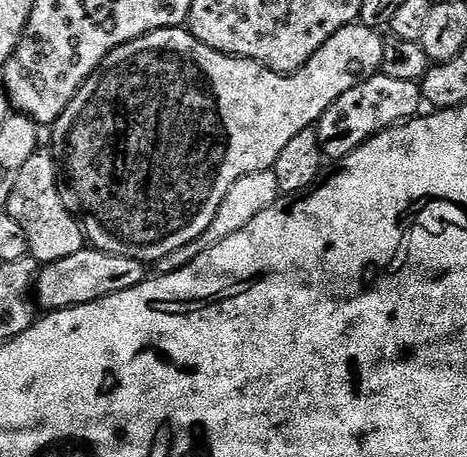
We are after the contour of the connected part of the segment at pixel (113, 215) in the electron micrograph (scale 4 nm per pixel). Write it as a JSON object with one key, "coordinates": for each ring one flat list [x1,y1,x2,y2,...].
{"coordinates":[[362,23,346,25,337,35,330,37,324,45,315,52,313,59,305,63,297,72,290,75,275,73,260,61,250,61,244,57,230,57,228,53,217,51,213,47,205,47,186,28,158,29,144,37,133,39,121,47,117,47,107,56,100,65,89,75,89,79,73,95,69,107,61,111,61,115,50,126,50,148,53,150,55,160,59,167,62,181,62,195,65,207,79,220,83,229,86,244,92,249,100,249,113,255,125,255,129,259,137,259,144,263,158,263,165,259,165,255,173,255,181,247,193,243,217,219,217,211,221,203,225,203,225,195,229,195,229,187,237,183,245,175,266,173,274,170,277,155,289,144,293,135,301,135,301,131,312,128,319,117,335,102,349,87,357,87,365,79,375,76,381,70,381,51,384,38,378,32]]}

